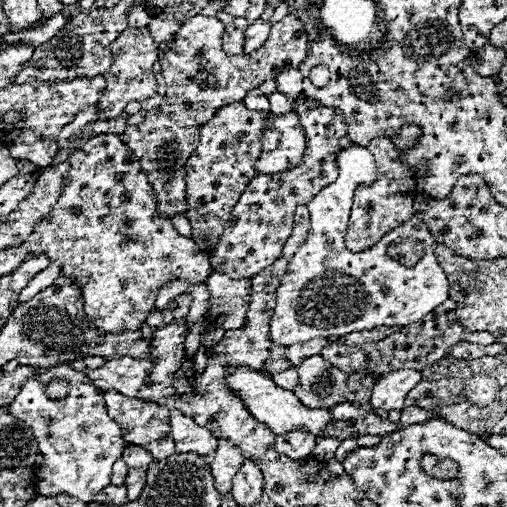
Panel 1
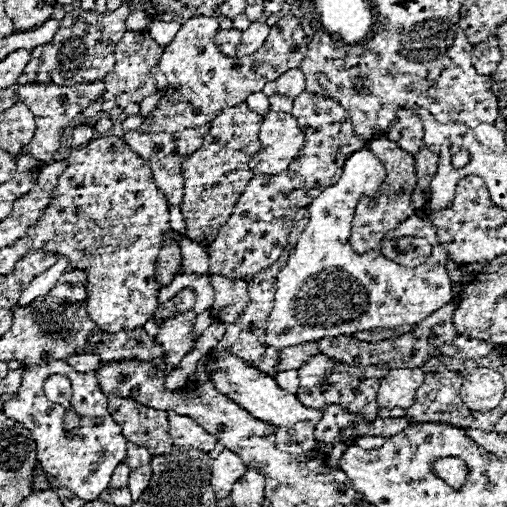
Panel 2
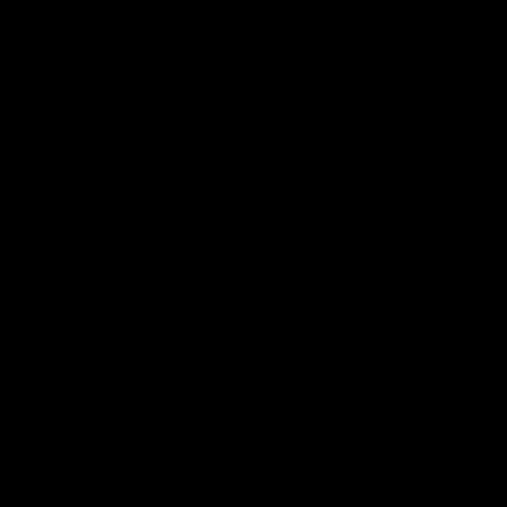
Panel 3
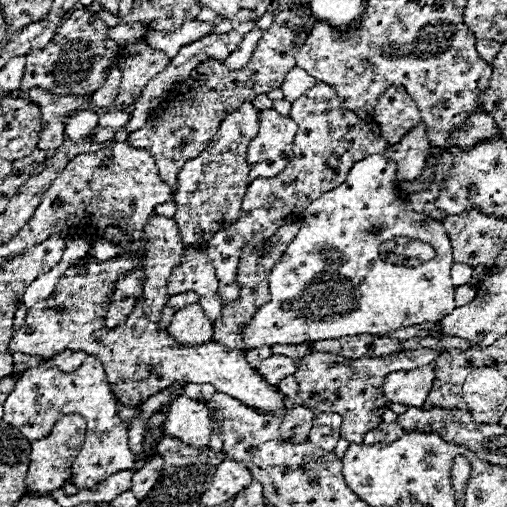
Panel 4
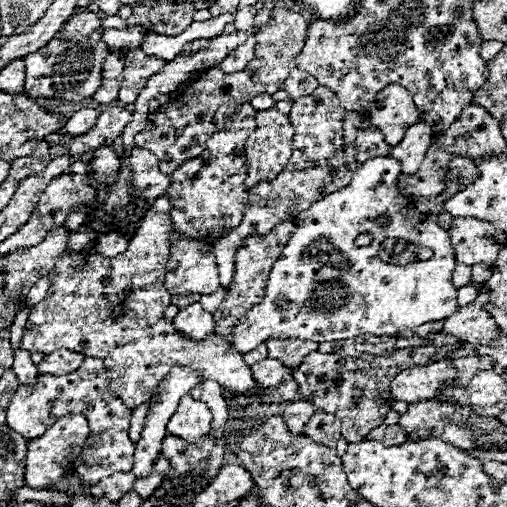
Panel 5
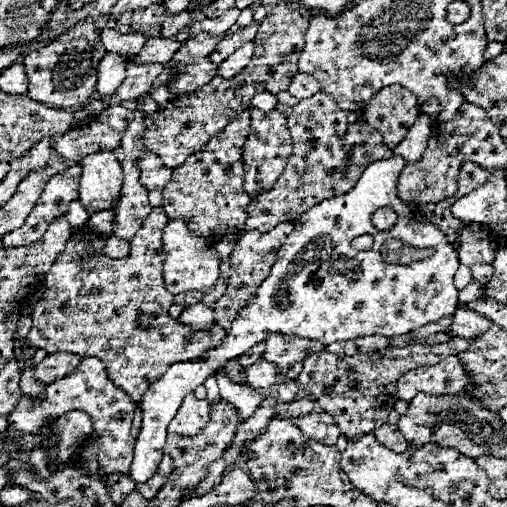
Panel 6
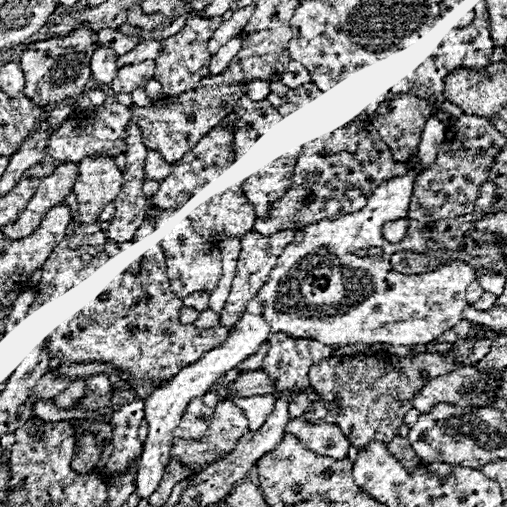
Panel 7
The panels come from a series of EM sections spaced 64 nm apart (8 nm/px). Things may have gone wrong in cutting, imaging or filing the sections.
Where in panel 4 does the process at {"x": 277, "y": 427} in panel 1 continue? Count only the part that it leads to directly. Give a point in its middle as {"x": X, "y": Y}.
{"x": 140, "y": 359}

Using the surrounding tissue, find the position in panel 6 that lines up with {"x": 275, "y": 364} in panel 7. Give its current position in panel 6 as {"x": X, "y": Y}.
{"x": 270, "y": 358}

